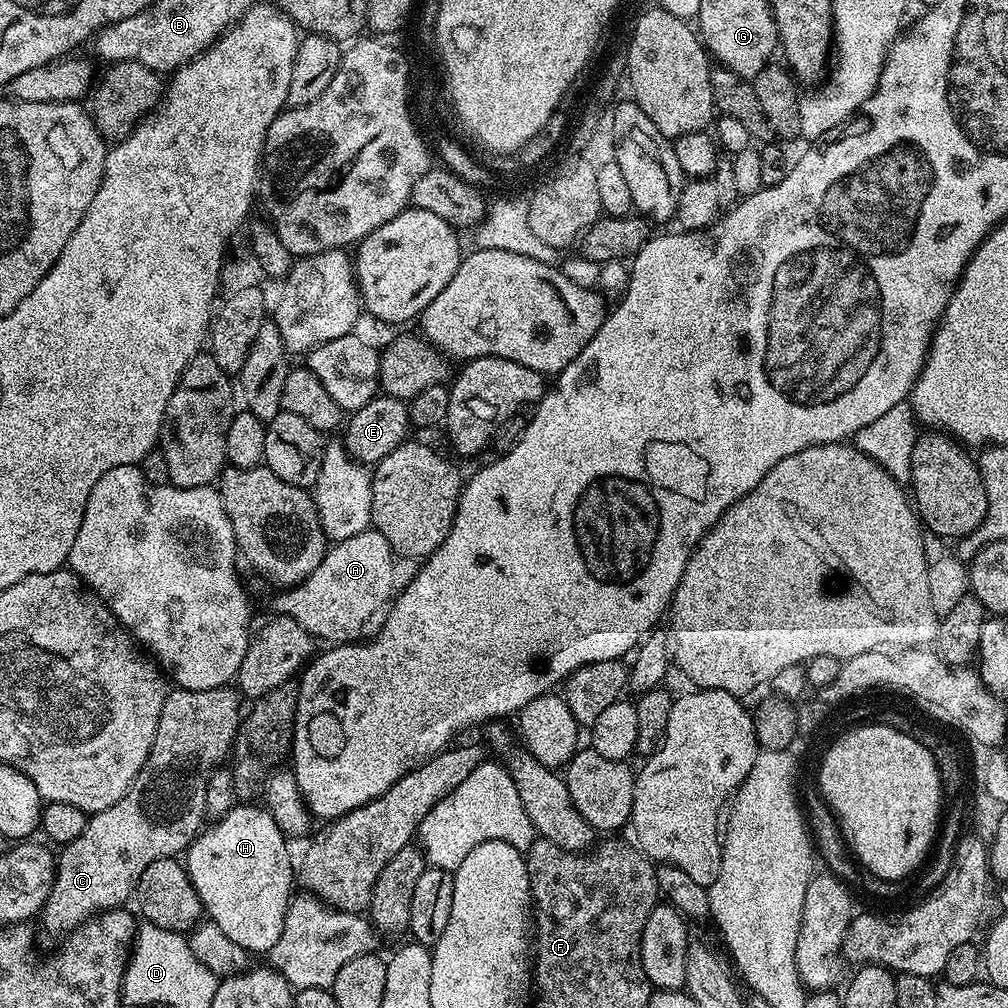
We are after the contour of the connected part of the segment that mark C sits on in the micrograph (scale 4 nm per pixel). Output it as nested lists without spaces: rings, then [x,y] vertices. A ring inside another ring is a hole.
[[[232,686],[211,688],[205,692],[175,691],[165,695],[150,754],[128,787],[128,793],[114,802],[114,806],[91,813],[86,830],[82,830],[74,842],[63,845],[61,852],[64,853],[60,852],[56,860],[56,880],[42,911],[46,931],[63,937],[86,923],[91,916],[106,912],[109,908],[121,907],[125,903],[123,900],[135,893],[136,884],[142,878],[142,870],[146,870],[150,862],[158,862],[158,858],[167,856],[179,857],[201,831],[205,823],[203,820],[206,820],[204,803],[208,774],[225,763],[224,755],[227,757],[233,747],[242,719],[242,697]]]

